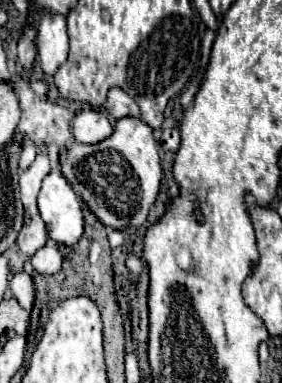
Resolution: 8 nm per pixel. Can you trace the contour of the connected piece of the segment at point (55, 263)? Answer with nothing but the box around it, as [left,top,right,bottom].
[31,243,63,275]

